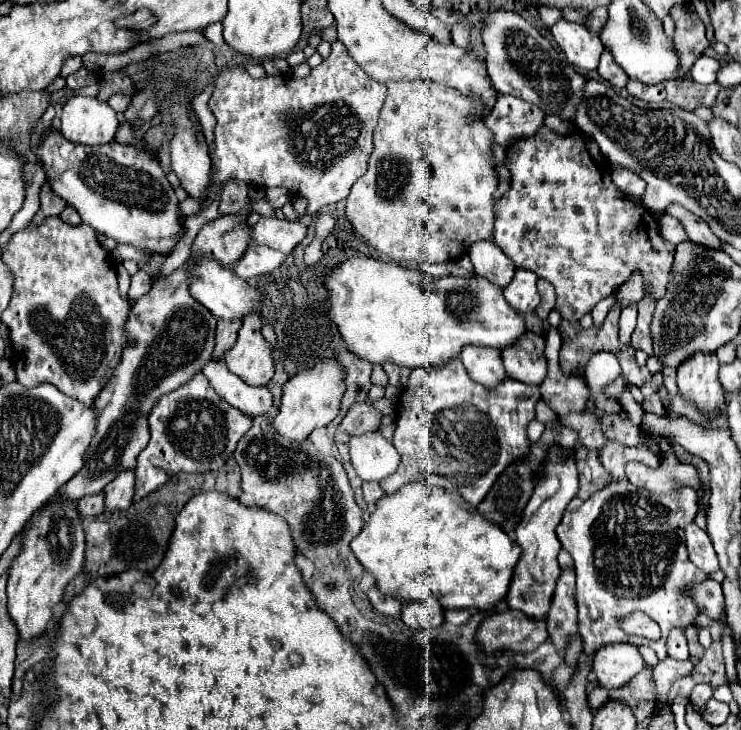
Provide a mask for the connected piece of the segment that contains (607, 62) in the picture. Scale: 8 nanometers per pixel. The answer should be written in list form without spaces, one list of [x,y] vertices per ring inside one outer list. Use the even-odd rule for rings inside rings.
[[[608,50],[602,52],[600,64],[598,64],[598,74],[600,74],[604,80],[608,80],[612,86],[616,86],[616,88],[624,88],[626,82],[628,82],[626,72],[624,72],[620,66],[614,64],[612,54],[610,54]]]

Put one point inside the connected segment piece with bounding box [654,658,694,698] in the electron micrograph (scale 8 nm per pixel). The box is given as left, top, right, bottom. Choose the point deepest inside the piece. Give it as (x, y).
(666, 671)

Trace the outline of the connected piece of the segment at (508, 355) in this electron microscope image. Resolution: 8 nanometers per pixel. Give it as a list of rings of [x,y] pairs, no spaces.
[[[536,334],[536,340],[518,340],[514,346],[502,350],[502,360],[508,378],[524,384],[542,384],[546,378],[544,338]]]

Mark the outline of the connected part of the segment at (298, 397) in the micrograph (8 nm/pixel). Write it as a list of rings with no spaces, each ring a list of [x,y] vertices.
[[[330,356],[330,358],[324,358],[324,360],[316,362],[310,370],[298,372],[296,376],[292,376],[284,384],[282,404],[280,404],[278,416],[274,418],[274,428],[284,438],[290,438],[290,440],[296,440],[296,442],[306,440],[308,434],[314,428],[328,426],[338,416],[340,400],[342,400],[344,392],[346,392],[344,368],[336,360],[336,356]]]

